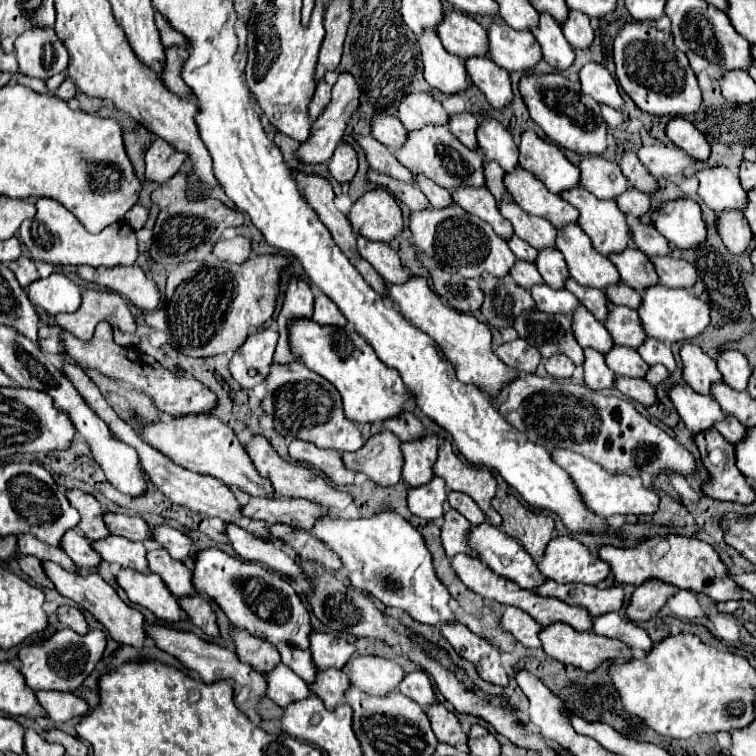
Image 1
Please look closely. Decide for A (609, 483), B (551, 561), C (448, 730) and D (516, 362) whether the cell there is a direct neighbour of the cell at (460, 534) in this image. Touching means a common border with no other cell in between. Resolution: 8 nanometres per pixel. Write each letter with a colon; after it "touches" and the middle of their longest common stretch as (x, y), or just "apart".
A: apart
B: apart
C: apart
D: apart

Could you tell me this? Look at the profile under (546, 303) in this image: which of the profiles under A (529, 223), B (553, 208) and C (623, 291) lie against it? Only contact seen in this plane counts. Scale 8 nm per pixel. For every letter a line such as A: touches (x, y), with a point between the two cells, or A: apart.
A: apart
B: apart
C: apart

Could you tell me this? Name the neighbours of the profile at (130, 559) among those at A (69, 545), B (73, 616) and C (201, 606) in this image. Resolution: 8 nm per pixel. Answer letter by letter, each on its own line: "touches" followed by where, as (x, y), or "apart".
A: touches (96, 551)
B: apart
C: apart

